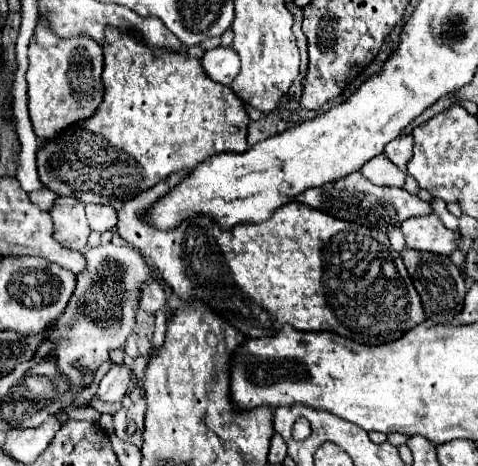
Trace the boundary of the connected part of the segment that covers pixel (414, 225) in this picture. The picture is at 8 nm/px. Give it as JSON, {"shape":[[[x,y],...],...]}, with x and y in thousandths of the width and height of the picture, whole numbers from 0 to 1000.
{"shape":[[[912,461],[849,470],[837,491],[849,509],[849,530],[870,539],[941,547],[962,517],[962,500],[933,491]]]}

